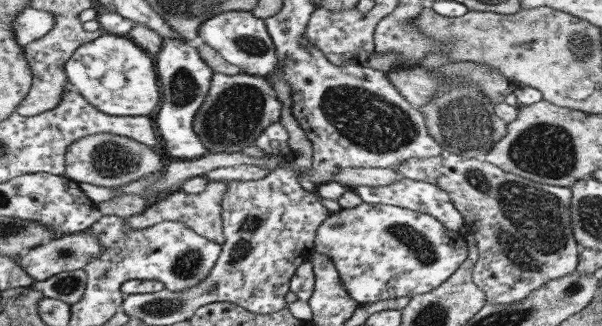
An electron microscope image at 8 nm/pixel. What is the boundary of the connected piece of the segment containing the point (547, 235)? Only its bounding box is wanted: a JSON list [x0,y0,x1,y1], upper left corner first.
[394,151,583,304]

